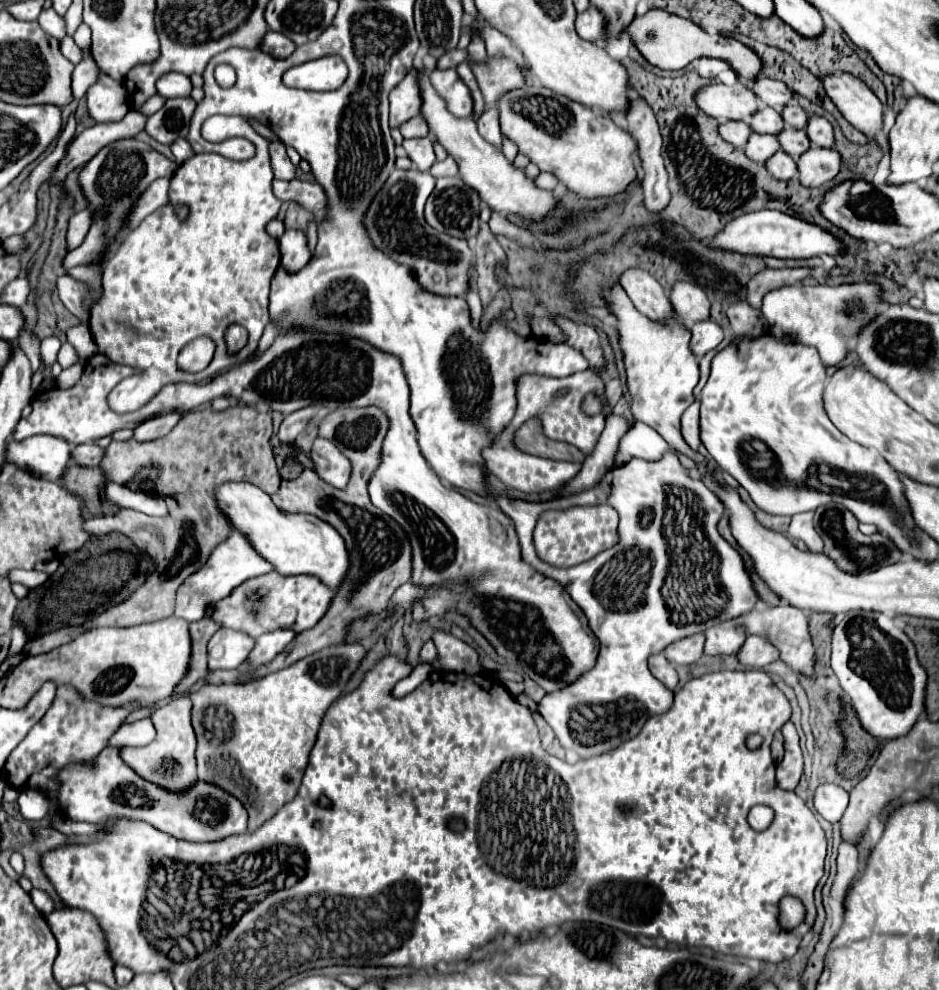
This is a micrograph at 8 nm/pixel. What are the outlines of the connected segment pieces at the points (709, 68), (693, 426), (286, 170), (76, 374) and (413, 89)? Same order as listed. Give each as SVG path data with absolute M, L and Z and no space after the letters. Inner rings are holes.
M700 58L696 72L700 76L704 76L704 78L716 78L724 70L724 66L726 64L722 60L716 60L716 58Z
M696 400L682 416L682 434L684 440L690 444L690 448L698 450L700 446L700 424L698 424L698 410L700 410L700 402Z
M270 144L270 162L272 162L274 178L292 180L296 176L296 168L292 166L284 144Z
M73 365L67 369L63 369L60 375L55 379L55 382L60 388L71 388L77 380L80 379L83 373L81 365Z
M410 72L390 92L390 128L400 128L404 122L420 114L420 88L416 84L416 72Z

